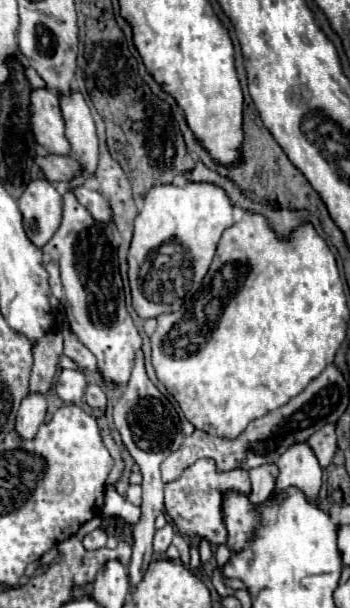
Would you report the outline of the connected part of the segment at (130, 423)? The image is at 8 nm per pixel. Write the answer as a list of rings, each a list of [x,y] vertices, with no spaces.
[[[137,352],[135,358],[135,366],[131,372],[131,378],[127,382],[127,386],[123,388],[119,402],[113,408],[113,420],[115,420],[115,428],[121,434],[123,444],[127,446],[131,458],[139,464],[141,468],[141,476],[143,476],[143,504],[141,504],[141,520],[139,524],[133,526],[133,556],[129,562],[129,578],[131,578],[131,588],[135,588],[149,562],[153,560],[153,534],[155,534],[155,518],[157,514],[163,512],[163,482],[161,482],[161,462],[165,460],[165,456],[173,454],[181,444],[183,444],[183,432],[181,432],[181,422],[179,422],[179,414],[173,408],[173,404],[157,390],[157,386],[149,380],[147,372],[145,372],[145,362],[143,362],[143,352]]]

